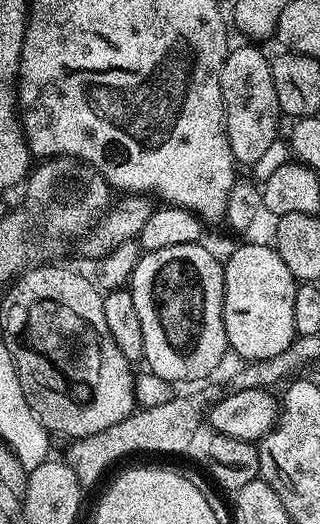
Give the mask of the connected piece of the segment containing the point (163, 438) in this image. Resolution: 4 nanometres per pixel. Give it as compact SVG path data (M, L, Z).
M209 381L186 396L173 396L162 406L140 408L122 422L118 422L106 431L73 439L64 452L65 463L78 478L81 489L88 490L103 474L106 466L116 458L122 458L136 452L152 454L180 454L192 444L201 424L205 423L208 412L228 396L225 383Z

